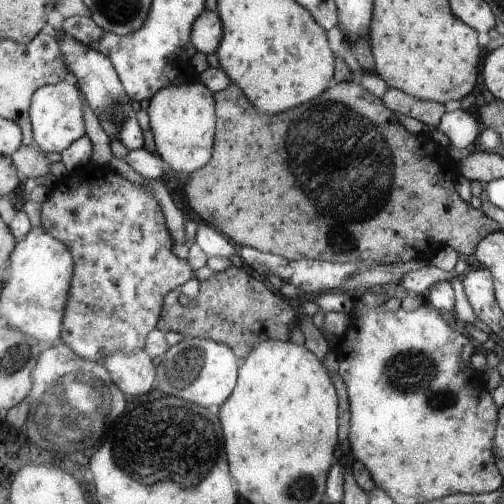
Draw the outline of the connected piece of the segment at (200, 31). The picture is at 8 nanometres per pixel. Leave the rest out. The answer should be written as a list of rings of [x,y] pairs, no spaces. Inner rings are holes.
[[[204,9],[193,28],[191,39],[197,51],[204,52],[207,56],[219,48],[223,40],[223,21],[217,9]]]

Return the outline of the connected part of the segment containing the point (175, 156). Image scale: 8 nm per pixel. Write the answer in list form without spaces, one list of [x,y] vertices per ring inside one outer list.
[[[200,80],[168,85],[150,98],[147,114],[149,128],[158,154],[172,170],[192,172],[202,168],[212,154],[214,144],[214,93]]]

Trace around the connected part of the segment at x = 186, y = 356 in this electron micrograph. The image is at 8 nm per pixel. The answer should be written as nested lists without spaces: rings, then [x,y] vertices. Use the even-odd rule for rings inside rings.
[[[186,337],[171,346],[156,365],[156,387],[164,394],[200,404],[220,406],[238,384],[241,360],[227,344],[209,338]]]

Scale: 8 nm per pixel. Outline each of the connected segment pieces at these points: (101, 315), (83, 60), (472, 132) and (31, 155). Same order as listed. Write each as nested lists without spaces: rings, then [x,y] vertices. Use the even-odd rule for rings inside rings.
[[[89,163],[64,174],[42,203],[41,225],[67,243],[74,255],[75,274],[60,338],[74,354],[89,361],[100,363],[116,351],[132,354],[144,349],[148,333],[156,329],[164,296],[194,278],[191,264],[172,254],[172,238],[162,207],[149,188],[135,185],[112,168]]]
[[[66,32],[59,39],[59,47],[63,52],[67,67],[70,68],[77,85],[80,86],[80,92],[84,94],[88,106],[96,114],[102,130],[110,140],[119,140],[129,151],[144,147],[142,128],[136,119],[137,112],[132,108],[133,100],[125,93],[112,61],[105,54],[94,51],[92,47]]]
[[[461,108],[444,113],[436,129],[446,135],[456,149],[466,152],[475,148],[483,127],[476,117]]]
[[[34,144],[30,146],[22,145],[12,153],[14,166],[18,169],[18,178],[40,178],[50,173],[51,163],[46,158],[45,152]]]

